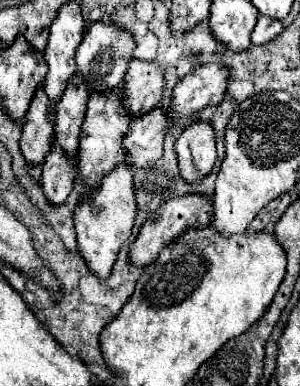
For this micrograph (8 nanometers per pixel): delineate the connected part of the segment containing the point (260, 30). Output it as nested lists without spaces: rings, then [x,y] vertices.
[[[258,16],[258,22],[256,22],[254,32],[252,32],[252,42],[254,44],[266,44],[266,42],[274,40],[282,30],[284,30],[284,26],[280,24],[280,20]]]

